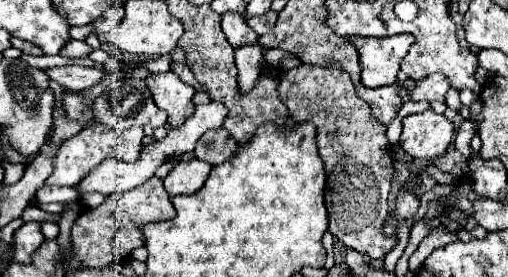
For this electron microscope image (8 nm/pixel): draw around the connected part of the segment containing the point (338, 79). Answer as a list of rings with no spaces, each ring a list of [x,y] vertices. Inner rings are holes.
[[[304,63],[282,75],[278,93],[282,103],[290,109],[290,119],[294,123],[310,121],[318,127],[318,149],[328,175],[326,207],[330,233],[346,247],[370,259],[384,259],[398,243],[396,237],[386,237],[382,233],[382,225],[388,217],[386,199],[394,173],[386,127],[372,117],[370,107],[356,95],[350,75],[340,69]]]

